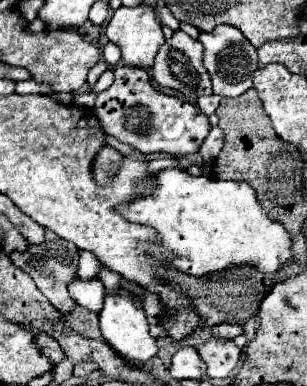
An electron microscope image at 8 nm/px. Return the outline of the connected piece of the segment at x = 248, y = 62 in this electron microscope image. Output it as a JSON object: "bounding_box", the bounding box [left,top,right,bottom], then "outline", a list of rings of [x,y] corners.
{"bounding_box":[199,26,257,96],"outline":[[[217,26],[213,32],[201,32],[199,42],[205,46],[205,68],[213,82],[213,94],[219,96],[241,96],[253,86],[253,72],[257,70],[257,50],[251,42],[231,26]]]}

